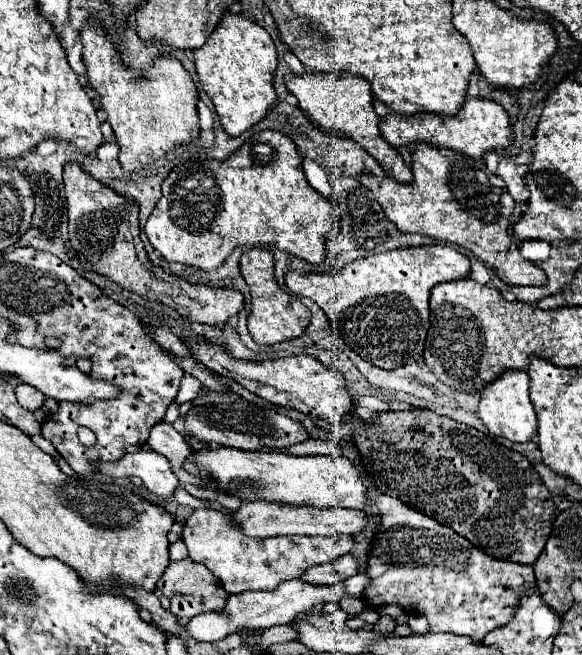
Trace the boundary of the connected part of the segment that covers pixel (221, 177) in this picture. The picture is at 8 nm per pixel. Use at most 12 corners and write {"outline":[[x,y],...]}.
{"outline":[[250,136],[190,160],[144,232],[206,272],[276,244],[318,266],[332,204],[294,142]]}

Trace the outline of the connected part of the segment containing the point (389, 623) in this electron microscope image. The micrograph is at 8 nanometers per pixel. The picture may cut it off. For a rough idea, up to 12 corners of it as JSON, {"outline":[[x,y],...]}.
{"outline":[[380,616],[372,632],[386,636],[396,628],[396,620]]}

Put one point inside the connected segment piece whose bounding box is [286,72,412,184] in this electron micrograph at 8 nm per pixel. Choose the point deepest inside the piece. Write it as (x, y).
(340, 102)

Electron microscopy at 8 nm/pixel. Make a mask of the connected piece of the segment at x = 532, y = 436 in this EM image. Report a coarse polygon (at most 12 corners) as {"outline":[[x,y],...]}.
{"outline":[[528,374],[482,390],[478,418],[498,438],[536,440]]}

